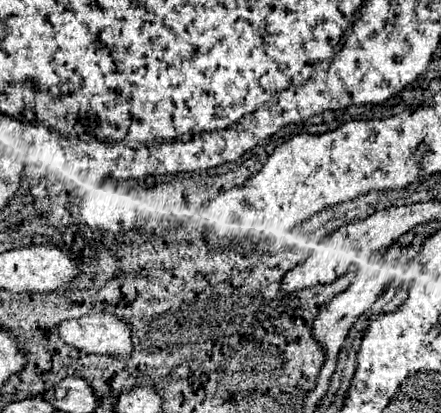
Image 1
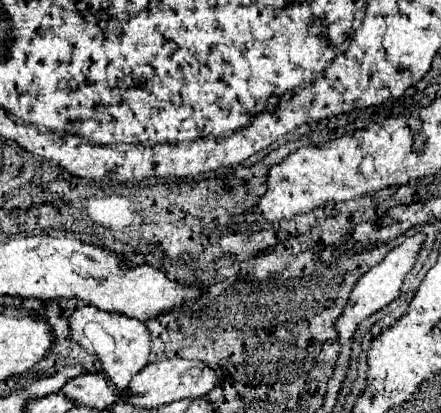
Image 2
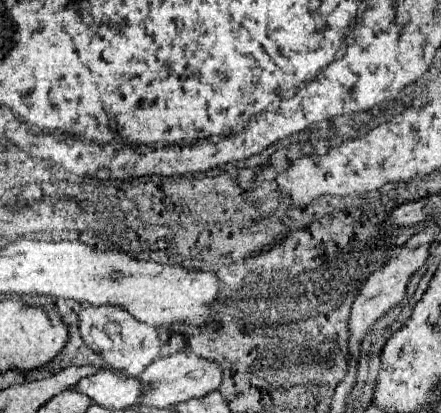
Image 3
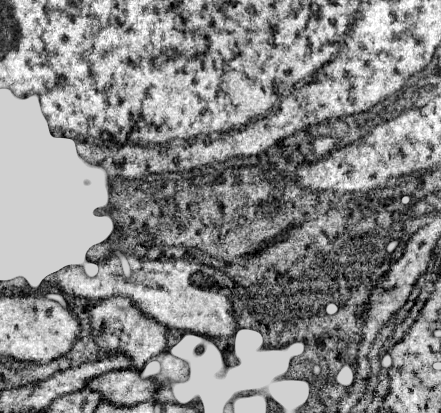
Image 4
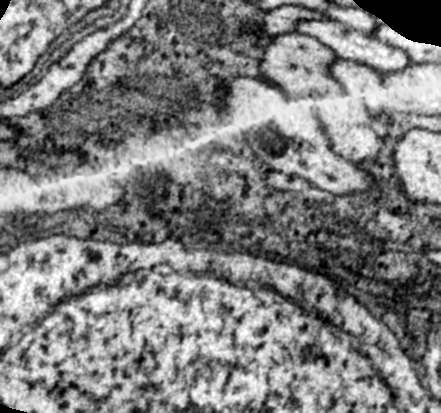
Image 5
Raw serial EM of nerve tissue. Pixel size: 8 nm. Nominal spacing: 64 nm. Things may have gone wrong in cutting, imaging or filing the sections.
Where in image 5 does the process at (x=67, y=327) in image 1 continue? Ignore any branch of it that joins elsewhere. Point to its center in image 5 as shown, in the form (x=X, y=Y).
(x=357, y=136)

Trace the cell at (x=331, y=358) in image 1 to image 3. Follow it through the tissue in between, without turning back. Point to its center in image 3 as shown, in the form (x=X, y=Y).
(x=385, y=288)

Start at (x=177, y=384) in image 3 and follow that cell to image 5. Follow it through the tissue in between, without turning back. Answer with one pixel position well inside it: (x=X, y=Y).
(x=298, y=61)

